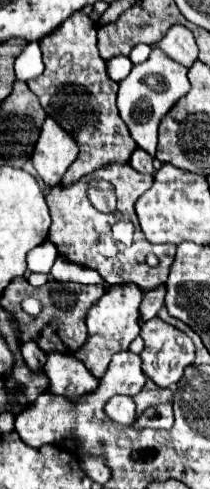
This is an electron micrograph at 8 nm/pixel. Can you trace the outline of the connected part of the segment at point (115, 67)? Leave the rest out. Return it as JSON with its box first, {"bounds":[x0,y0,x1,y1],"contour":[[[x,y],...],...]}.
{"bounds":[107,55,133,81],"contour":[[[121,55],[121,57],[113,57],[111,61],[107,61],[107,73],[109,73],[109,77],[111,77],[113,81],[125,79],[125,77],[129,75],[131,67],[133,67],[131,59],[129,59],[129,57],[123,57],[123,55]]]}

